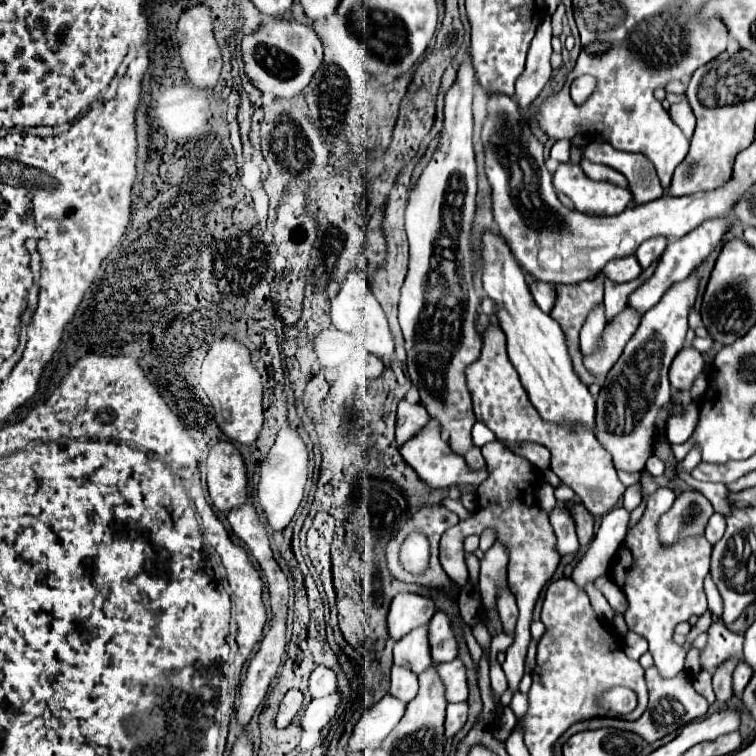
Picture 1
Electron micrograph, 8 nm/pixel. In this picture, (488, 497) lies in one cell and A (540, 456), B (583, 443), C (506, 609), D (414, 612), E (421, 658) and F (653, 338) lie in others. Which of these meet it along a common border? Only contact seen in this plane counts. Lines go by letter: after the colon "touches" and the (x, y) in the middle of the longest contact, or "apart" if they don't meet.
A: touches (525, 458)
B: touches (501, 442)
C: touches (517, 607)
D: apart
E: apart
F: apart

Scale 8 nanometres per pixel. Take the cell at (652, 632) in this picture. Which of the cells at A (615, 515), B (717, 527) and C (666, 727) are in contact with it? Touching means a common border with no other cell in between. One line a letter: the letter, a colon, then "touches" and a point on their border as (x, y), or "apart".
A: touches (615, 553)
B: touches (707, 541)
C: touches (665, 677)

